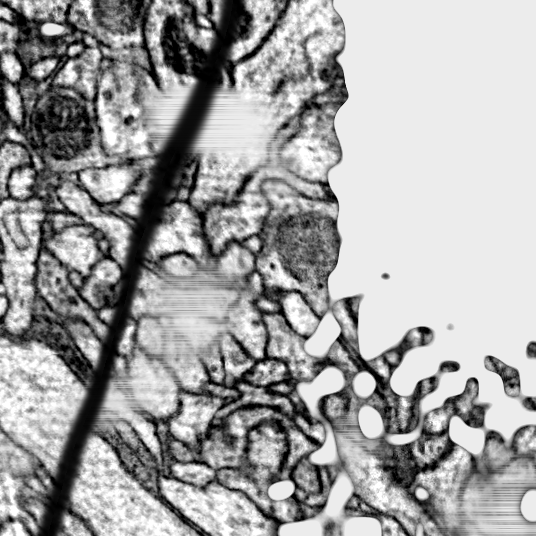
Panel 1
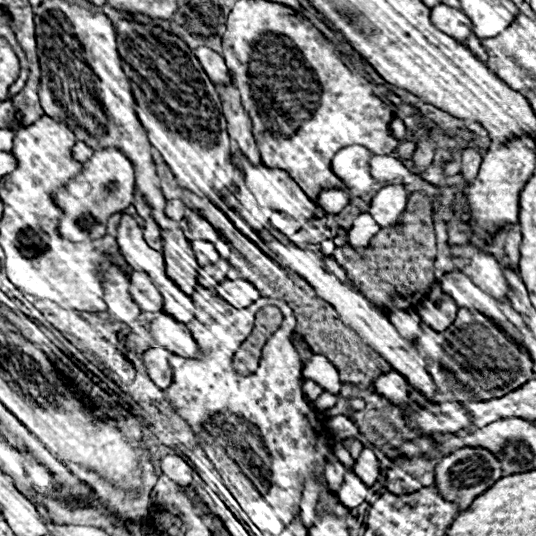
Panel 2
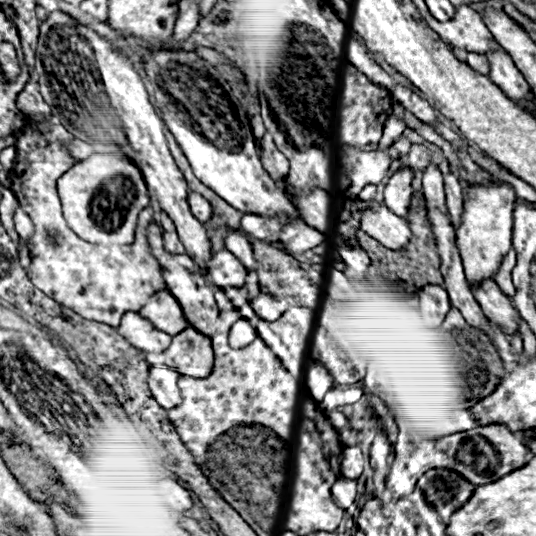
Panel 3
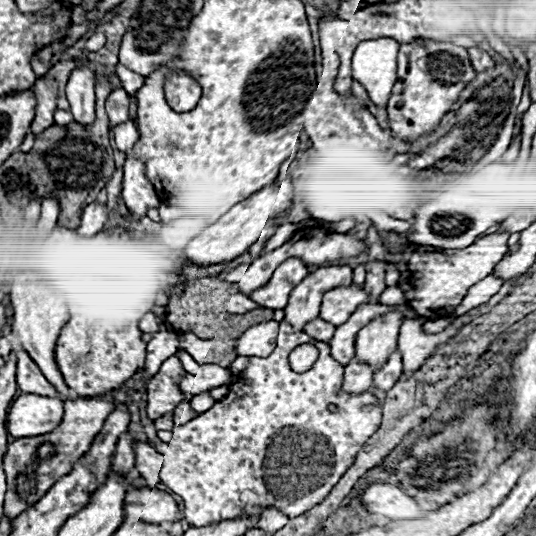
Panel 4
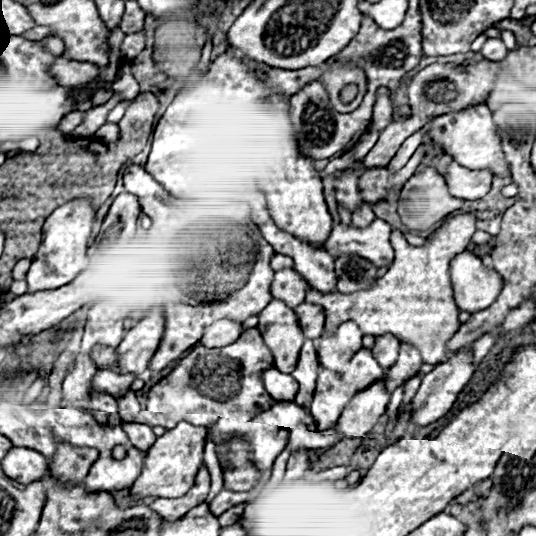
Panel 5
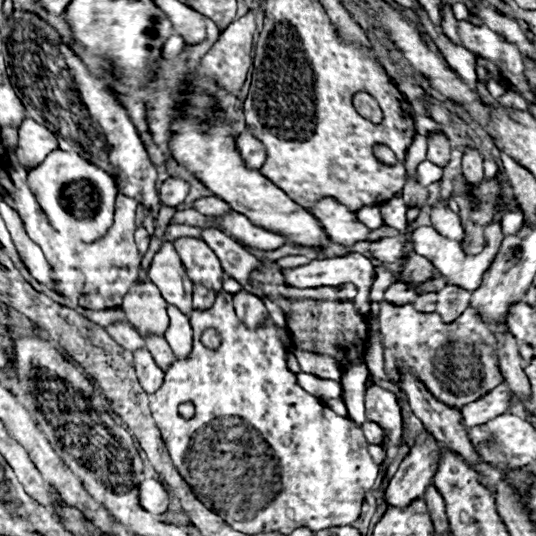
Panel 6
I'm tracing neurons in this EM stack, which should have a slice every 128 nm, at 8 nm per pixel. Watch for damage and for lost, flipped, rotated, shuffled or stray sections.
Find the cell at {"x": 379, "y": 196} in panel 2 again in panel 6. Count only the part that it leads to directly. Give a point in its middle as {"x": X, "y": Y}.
{"x": 467, "y": 270}

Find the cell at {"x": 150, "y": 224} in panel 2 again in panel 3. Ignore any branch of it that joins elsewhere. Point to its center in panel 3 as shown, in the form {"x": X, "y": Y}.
{"x": 171, "y": 244}

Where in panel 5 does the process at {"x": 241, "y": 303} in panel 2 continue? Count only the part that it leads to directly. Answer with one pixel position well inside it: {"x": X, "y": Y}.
{"x": 278, "y": 326}

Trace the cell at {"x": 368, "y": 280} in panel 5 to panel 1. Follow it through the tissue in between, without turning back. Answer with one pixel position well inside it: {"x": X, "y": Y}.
{"x": 183, "y": 267}

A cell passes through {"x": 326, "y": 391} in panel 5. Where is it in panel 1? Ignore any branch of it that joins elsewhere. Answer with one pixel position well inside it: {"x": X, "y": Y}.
{"x": 188, "y": 367}

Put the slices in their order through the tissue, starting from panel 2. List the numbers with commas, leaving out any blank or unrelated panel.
2, 3, 6, 4, 1, 5

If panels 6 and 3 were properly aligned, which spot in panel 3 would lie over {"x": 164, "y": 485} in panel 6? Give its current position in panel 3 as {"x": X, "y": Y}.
{"x": 172, "y": 488}

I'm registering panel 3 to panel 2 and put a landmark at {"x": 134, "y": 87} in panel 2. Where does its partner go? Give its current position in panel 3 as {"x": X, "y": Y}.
{"x": 146, "y": 86}

